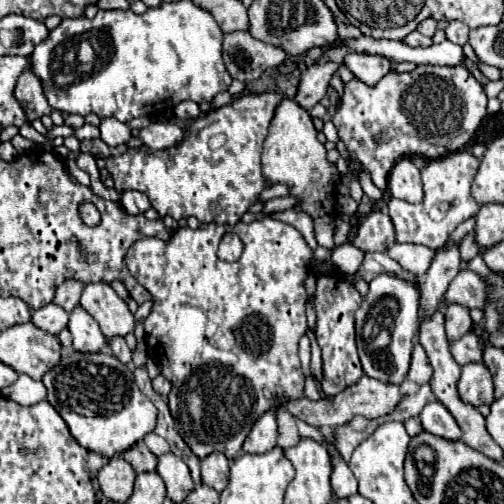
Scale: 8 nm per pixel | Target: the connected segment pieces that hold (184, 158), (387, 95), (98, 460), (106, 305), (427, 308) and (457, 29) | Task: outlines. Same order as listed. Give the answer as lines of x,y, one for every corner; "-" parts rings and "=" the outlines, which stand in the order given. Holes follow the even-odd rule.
278,90
236,96
232,104
194,120
184,142
160,152
148,148
126,150
120,156
106,158
106,170
112,174
118,192
124,188
144,192
150,206
160,212
162,218
172,216
180,220
196,216
200,222
228,222
232,226
240,222
240,216
266,188
260,170
260,154
270,120
282,98
284,94
=
418,66
414,70
414,76
410,72
398,74
398,72
390,70
378,82
376,88
368,88
362,82
348,82
344,86
342,106
332,116
332,122
338,130
340,140
346,144
350,160
352,160
348,166
350,178
356,180
360,172
368,172
372,182
382,192
386,192
388,174
400,158
418,154
422,158
436,160
436,158
442,158
450,152
458,152
460,148
464,148
472,140
482,118
488,114
486,112
486,100
488,98
486,98
482,84
476,82
476,78
466,70
466,66
-
378,132
382,132
382,136
384,136
384,140
380,144
374,142
374,136
=
88,452
88,456
86,456
86,468
88,468
90,476
94,478
94,476
98,474
98,470
100,470
106,462
108,462
108,460
106,460
104,456
100,456
100,454
96,454
96,452
=
108,282
88,284
82,292
80,306
98,322
106,340
134,332
132,312
=
448,242
446,246
436,250
428,272
422,276
422,282
420,282
420,288
422,288
422,300
420,300
422,314
420,316
428,316
428,314
436,312
438,308
442,308
440,296
444,294
444,288
448,288
452,278
460,272
458,246
460,246
460,242
456,242
456,244
=
450,22
448,24
448,28
446,28
446,38
450,40
450,42
454,42
454,44
466,44
468,42
468,32
470,32
470,28
464,24
464,22

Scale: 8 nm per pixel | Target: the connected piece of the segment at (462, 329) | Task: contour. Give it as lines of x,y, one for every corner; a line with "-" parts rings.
452,304
452,306
446,306
444,316
446,316
448,342
460,340
472,328
472,320
470,320
468,308
460,308
458,304

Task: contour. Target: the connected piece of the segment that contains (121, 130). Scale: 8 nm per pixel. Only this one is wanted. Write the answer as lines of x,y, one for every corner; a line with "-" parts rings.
104,118
100,124
100,138
110,146
120,146
126,144
130,140
130,128
124,122
112,120
112,118

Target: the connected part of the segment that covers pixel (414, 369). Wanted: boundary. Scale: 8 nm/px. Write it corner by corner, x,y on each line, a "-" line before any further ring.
416,342
414,344
414,352
412,352
412,362
410,362
410,372
408,372
408,380
416,382
416,384
428,384
432,378
432,366
428,362
428,356
424,352
424,348

